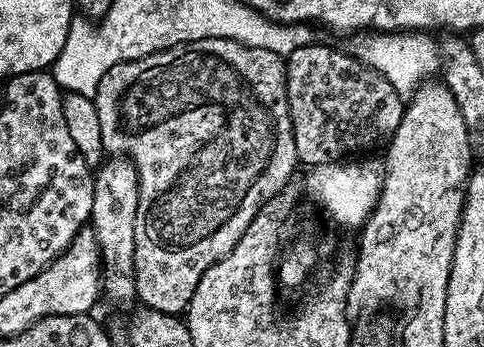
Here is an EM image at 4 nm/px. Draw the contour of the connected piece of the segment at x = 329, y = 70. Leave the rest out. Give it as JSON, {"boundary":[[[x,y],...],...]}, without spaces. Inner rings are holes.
{"boundary":[[[320,41],[292,51],[286,62],[286,90],[293,139],[299,162],[306,167],[336,163],[351,155],[360,155],[380,145],[385,146],[400,125],[405,113],[405,100],[378,72],[353,54],[344,54]]]}

